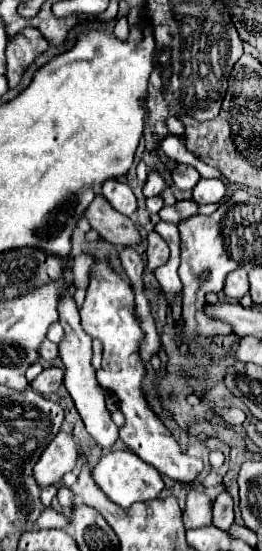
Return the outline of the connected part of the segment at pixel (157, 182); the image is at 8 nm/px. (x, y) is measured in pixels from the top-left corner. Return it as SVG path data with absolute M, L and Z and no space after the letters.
M151 171L149 177L147 177L147 183L143 187L143 195L145 197L155 197L155 195L159 195L163 191L163 187L165 187L165 181L155 171Z

